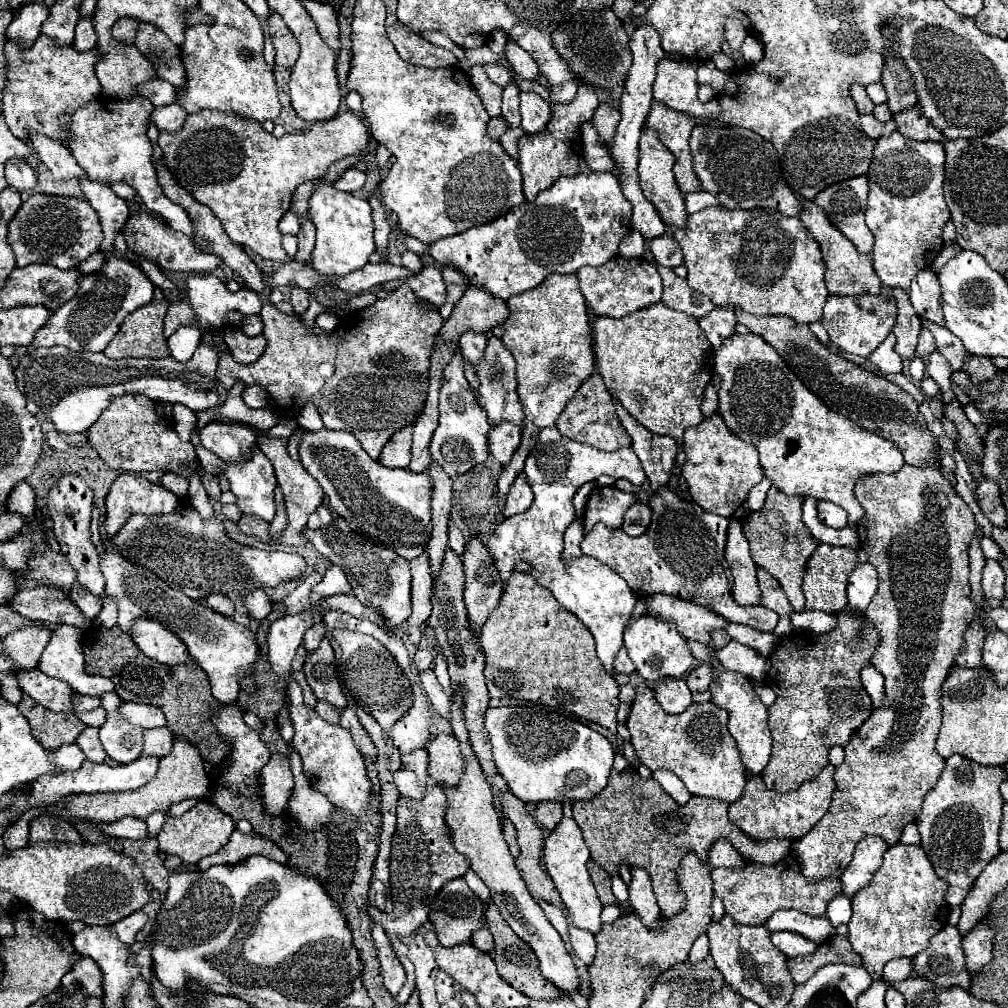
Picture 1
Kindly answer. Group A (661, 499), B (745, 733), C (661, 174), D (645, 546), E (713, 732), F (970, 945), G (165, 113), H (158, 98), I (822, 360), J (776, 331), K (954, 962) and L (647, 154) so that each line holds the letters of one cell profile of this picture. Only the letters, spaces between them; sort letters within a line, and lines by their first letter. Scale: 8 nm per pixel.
A D
B
C L
E
F
G
H
I J
K

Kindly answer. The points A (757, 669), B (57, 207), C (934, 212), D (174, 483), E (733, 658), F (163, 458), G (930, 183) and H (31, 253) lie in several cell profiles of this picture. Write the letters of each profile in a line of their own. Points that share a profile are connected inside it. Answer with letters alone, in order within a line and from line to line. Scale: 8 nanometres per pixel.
A E
B H
C G
D
F

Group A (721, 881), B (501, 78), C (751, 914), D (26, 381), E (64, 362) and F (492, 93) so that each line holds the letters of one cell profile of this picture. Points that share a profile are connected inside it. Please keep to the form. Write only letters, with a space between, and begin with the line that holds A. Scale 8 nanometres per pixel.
A C
B
D E
F

